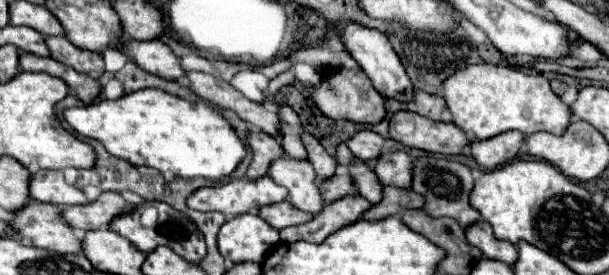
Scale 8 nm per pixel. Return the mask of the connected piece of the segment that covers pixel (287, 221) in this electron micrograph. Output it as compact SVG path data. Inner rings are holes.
M284 200L280 204L272 204L272 206L262 206L258 210L258 216L276 230L282 230L286 226L298 226L298 224L304 224L314 218L314 214L296 210L288 200Z

